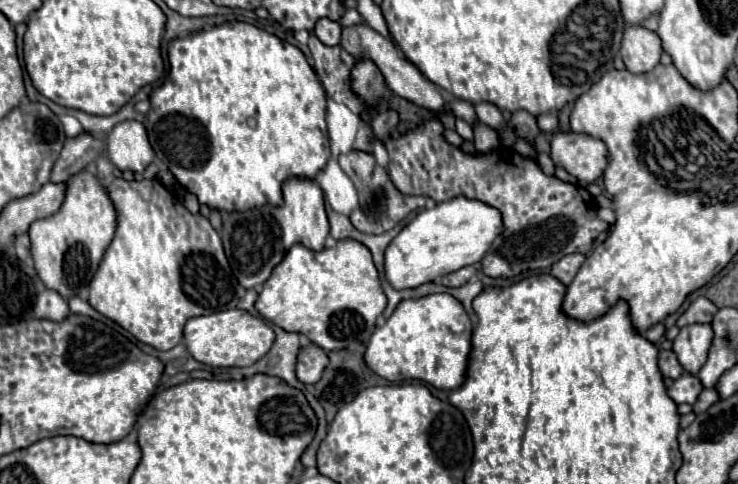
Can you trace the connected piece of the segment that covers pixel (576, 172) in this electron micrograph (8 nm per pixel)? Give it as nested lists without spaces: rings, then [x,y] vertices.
[[[556,132],[550,142],[550,158],[556,168],[564,168],[580,186],[588,188],[602,176],[608,164],[608,150],[592,136]]]

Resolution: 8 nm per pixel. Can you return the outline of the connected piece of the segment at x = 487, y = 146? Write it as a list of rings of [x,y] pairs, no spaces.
[[[476,122],[474,126],[474,148],[476,152],[492,152],[492,148],[496,146],[496,130]]]

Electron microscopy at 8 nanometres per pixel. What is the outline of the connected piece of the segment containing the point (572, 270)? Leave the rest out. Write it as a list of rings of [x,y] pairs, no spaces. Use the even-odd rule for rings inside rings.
[[[570,254],[570,256],[564,256],[560,262],[556,262],[550,270],[550,274],[560,280],[564,286],[568,286],[572,282],[572,278],[576,276],[578,268],[582,266],[584,262],[584,256],[582,254]]]

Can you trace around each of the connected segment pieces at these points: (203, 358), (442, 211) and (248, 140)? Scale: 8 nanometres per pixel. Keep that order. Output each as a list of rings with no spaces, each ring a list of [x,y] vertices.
[[[226,310],[214,312],[210,316],[190,318],[184,326],[184,344],[194,360],[208,364],[212,368],[232,368],[232,366],[252,366],[258,362],[272,346],[272,328],[248,314],[246,310]]]
[[[452,198],[450,202],[436,204],[432,210],[422,210],[386,248],[386,280],[396,288],[418,288],[426,282],[434,282],[448,272],[456,272],[464,266],[482,260],[492,240],[502,230],[502,216],[496,208],[478,200]]]
[[[224,22],[218,24],[210,30],[202,30],[202,32],[192,32],[188,36],[176,38],[168,42],[168,62],[170,62],[170,72],[164,80],[164,84],[154,88],[150,94],[150,110],[146,114],[146,130],[148,130],[148,138],[150,144],[156,152],[156,158],[174,174],[174,178],[188,190],[192,192],[200,204],[206,204],[208,208],[214,210],[250,210],[256,206],[264,206],[264,204],[274,204],[280,206],[282,204],[282,182],[290,176],[298,176],[298,178],[314,178],[328,162],[330,158],[330,138],[328,138],[328,128],[326,128],[326,92],[322,88],[322,84],[316,78],[316,72],[312,70],[312,66],[308,64],[308,58],[304,56],[304,52],[280,38],[276,38],[274,34],[268,34],[266,30],[260,30],[252,24],[246,22]]]

